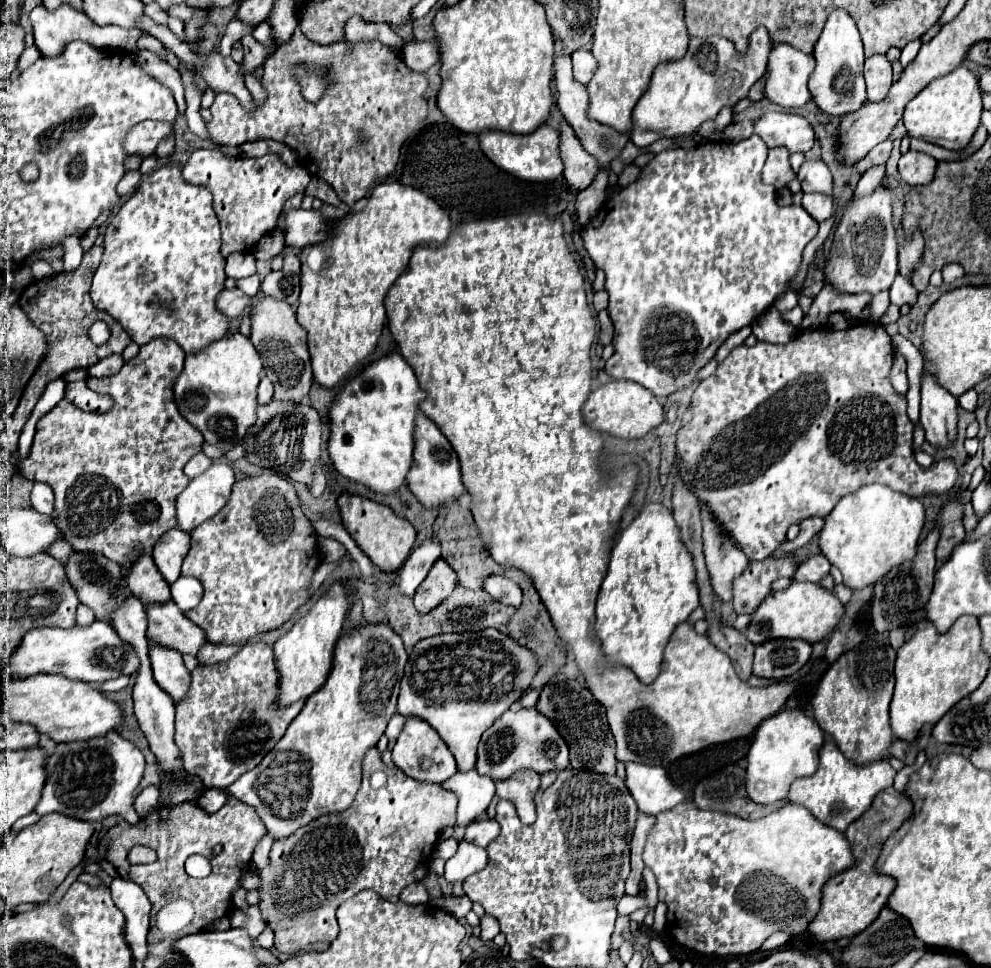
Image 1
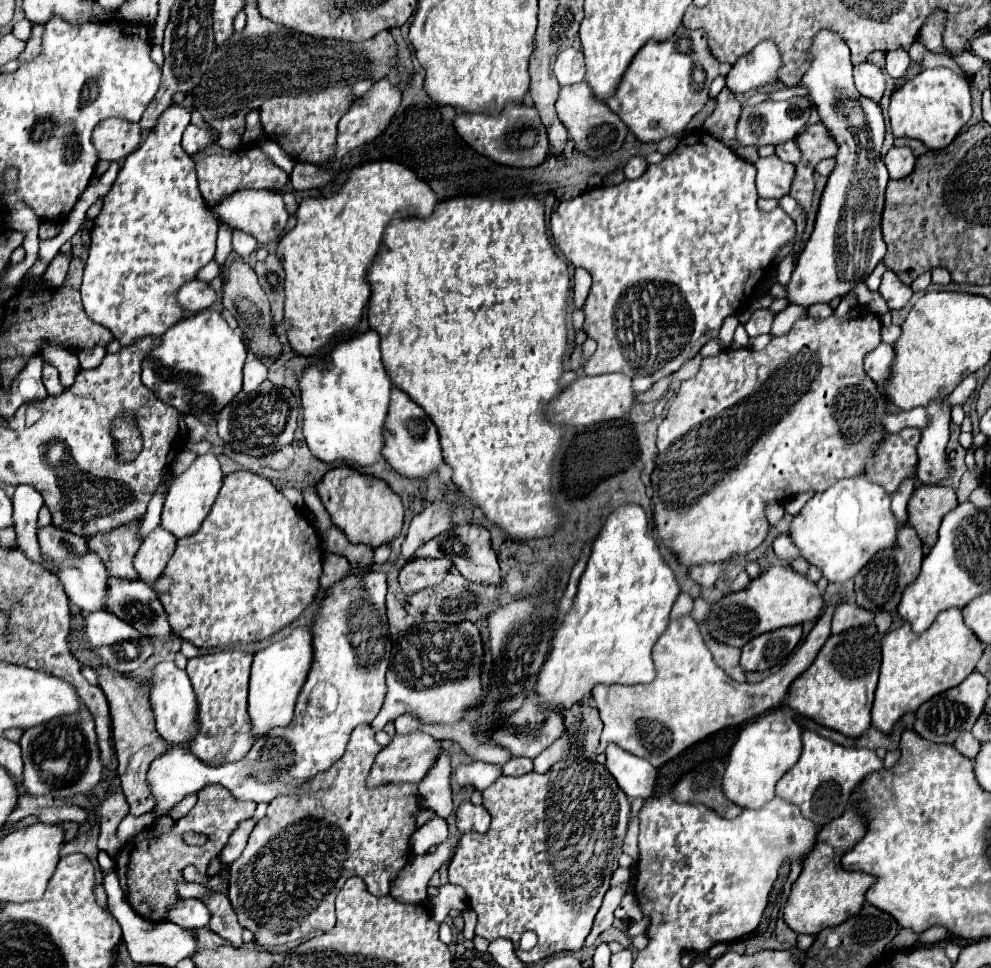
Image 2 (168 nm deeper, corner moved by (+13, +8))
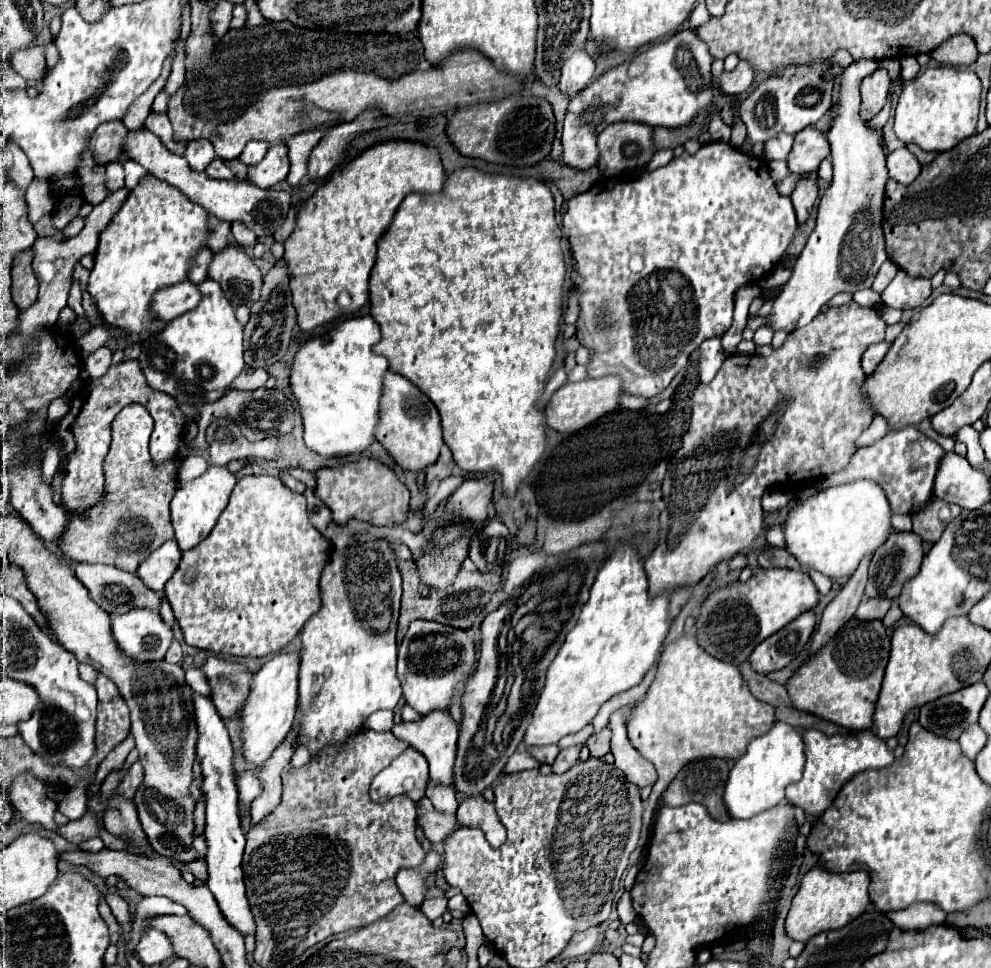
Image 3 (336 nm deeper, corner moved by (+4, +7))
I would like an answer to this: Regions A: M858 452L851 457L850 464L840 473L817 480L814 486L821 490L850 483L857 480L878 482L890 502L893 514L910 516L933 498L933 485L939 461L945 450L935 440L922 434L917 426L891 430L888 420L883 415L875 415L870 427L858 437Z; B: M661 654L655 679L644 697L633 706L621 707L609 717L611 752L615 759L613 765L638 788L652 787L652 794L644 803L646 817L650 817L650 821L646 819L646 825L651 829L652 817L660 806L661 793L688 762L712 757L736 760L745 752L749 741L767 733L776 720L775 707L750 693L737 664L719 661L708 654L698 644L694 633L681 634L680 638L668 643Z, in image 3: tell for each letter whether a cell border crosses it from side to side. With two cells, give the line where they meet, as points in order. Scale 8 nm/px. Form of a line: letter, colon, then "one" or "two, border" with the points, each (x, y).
A: two, border (891, 430), (883, 434), (872, 444), (859, 448)
B: two, border (631, 706), (626, 716), (626, 736), (629, 742), (655, 769), (659, 778), (651, 786)

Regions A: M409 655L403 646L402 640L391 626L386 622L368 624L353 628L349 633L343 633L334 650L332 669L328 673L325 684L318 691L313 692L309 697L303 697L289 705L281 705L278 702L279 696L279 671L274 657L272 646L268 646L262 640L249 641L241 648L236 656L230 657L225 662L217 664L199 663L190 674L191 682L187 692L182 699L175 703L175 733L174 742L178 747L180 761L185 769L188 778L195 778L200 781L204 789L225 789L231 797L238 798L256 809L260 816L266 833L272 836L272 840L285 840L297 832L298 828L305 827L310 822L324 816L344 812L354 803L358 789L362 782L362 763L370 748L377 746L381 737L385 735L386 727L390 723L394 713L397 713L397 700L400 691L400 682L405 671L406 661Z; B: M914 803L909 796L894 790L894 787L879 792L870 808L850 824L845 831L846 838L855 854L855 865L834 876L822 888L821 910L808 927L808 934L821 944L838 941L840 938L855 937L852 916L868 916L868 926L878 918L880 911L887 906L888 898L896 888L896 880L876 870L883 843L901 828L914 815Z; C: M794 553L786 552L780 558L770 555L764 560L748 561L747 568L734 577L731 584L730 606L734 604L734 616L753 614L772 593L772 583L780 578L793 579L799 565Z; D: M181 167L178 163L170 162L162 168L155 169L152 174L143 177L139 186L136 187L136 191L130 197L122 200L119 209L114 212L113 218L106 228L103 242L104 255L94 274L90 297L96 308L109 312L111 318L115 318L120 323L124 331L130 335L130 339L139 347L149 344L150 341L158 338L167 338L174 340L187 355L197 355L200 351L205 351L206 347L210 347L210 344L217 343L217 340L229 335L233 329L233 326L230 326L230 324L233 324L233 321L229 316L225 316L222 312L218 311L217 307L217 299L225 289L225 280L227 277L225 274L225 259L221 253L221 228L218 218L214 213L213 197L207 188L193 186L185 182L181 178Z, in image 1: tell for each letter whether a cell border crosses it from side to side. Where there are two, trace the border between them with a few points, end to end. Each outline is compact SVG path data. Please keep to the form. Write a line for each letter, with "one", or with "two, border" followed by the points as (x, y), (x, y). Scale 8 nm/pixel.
A: two, border (307, 697), (304, 706), (289, 723), (273, 748), (255, 766), (224, 788)
B: one
C: one
D: one

